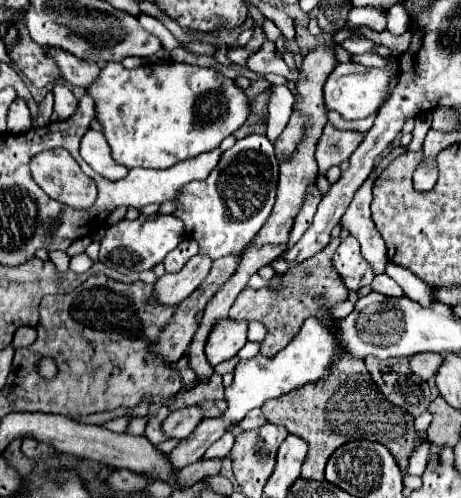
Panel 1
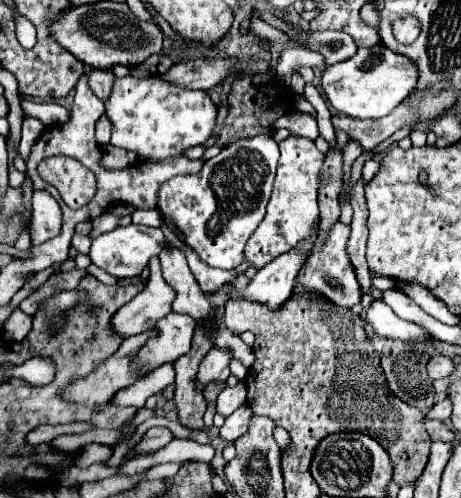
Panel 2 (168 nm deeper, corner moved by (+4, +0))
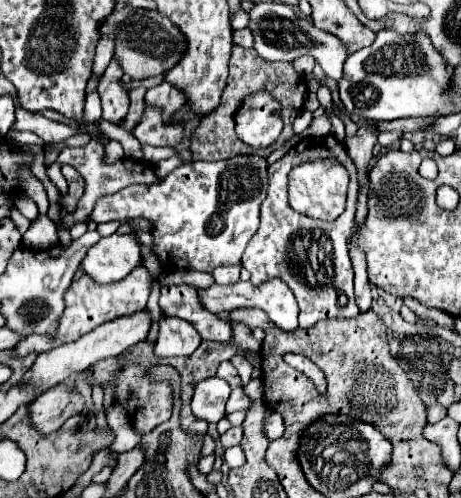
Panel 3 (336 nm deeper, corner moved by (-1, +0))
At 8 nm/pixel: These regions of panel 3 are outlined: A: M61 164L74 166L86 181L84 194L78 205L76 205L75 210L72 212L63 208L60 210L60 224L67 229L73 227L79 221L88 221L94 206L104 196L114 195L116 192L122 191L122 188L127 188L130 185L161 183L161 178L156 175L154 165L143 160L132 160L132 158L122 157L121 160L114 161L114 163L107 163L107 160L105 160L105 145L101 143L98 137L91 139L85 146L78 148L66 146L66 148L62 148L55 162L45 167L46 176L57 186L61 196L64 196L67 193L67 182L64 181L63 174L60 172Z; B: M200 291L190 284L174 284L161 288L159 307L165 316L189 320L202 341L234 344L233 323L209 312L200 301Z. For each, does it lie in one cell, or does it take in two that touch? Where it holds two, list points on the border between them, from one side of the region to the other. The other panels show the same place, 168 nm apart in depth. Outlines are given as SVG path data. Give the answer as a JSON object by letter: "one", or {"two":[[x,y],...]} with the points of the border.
{"A":"one","B":"one"}

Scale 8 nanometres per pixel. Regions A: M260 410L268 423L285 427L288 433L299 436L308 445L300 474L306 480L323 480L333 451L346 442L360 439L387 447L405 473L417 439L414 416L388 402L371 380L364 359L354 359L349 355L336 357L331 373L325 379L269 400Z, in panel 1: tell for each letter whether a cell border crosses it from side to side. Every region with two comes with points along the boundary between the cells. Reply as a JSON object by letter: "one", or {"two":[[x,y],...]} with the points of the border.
{"A":"one"}

